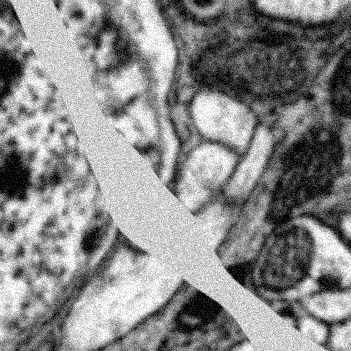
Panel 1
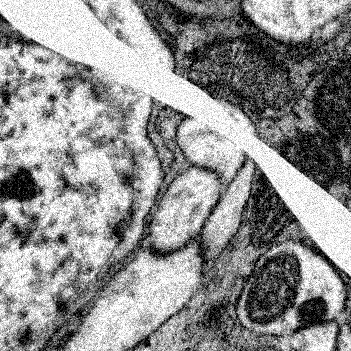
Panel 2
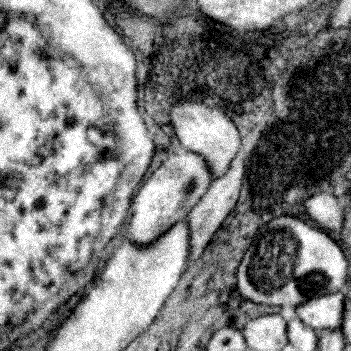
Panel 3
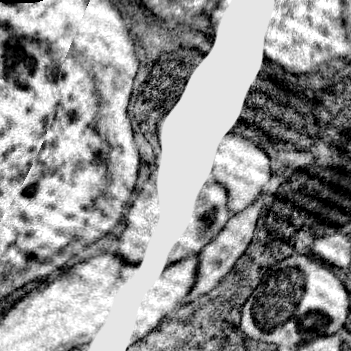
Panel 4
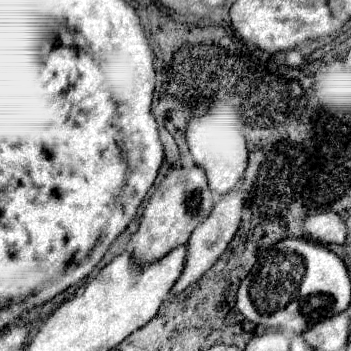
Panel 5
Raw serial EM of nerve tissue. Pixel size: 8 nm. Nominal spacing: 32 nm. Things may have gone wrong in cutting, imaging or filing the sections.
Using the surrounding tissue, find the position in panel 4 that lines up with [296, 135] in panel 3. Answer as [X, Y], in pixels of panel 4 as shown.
[329, 183]

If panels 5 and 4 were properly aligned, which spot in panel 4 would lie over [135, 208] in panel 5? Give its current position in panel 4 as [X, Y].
[116, 212]

